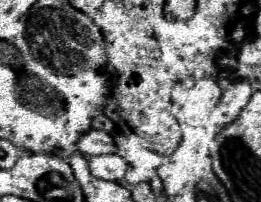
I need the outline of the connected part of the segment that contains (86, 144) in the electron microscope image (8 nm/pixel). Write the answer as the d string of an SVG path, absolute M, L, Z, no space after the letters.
M86 129L74 149L82 155L106 155L106 153L116 153L116 145L112 135L108 135L106 131L98 131L98 129Z

